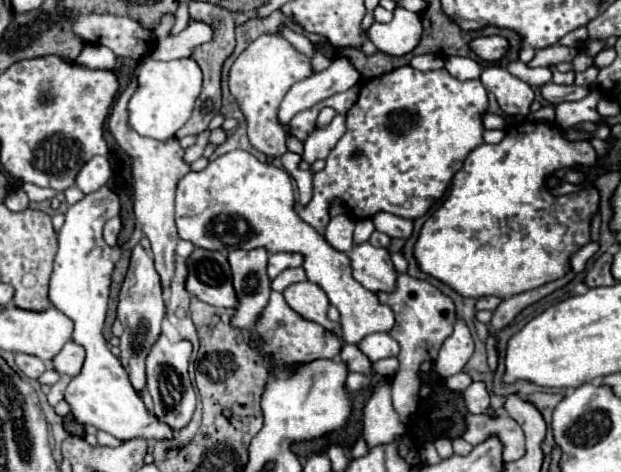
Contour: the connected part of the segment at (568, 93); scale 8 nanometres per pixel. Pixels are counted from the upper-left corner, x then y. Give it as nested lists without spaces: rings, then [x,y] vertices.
[[[552,82],[542,86],[542,96],[554,106],[560,102],[568,102],[568,100],[582,100],[588,94],[590,90],[586,86],[556,86]]]

